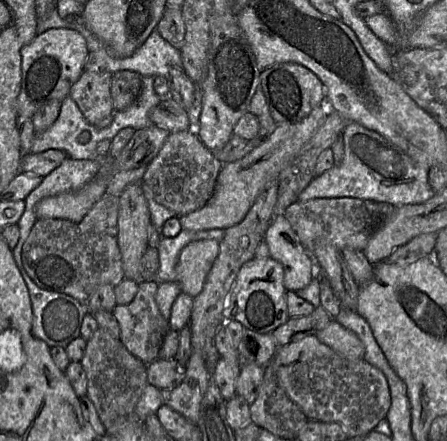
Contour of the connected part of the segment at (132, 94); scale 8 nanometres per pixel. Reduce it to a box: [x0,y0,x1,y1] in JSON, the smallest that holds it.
[111,71,143,112]

